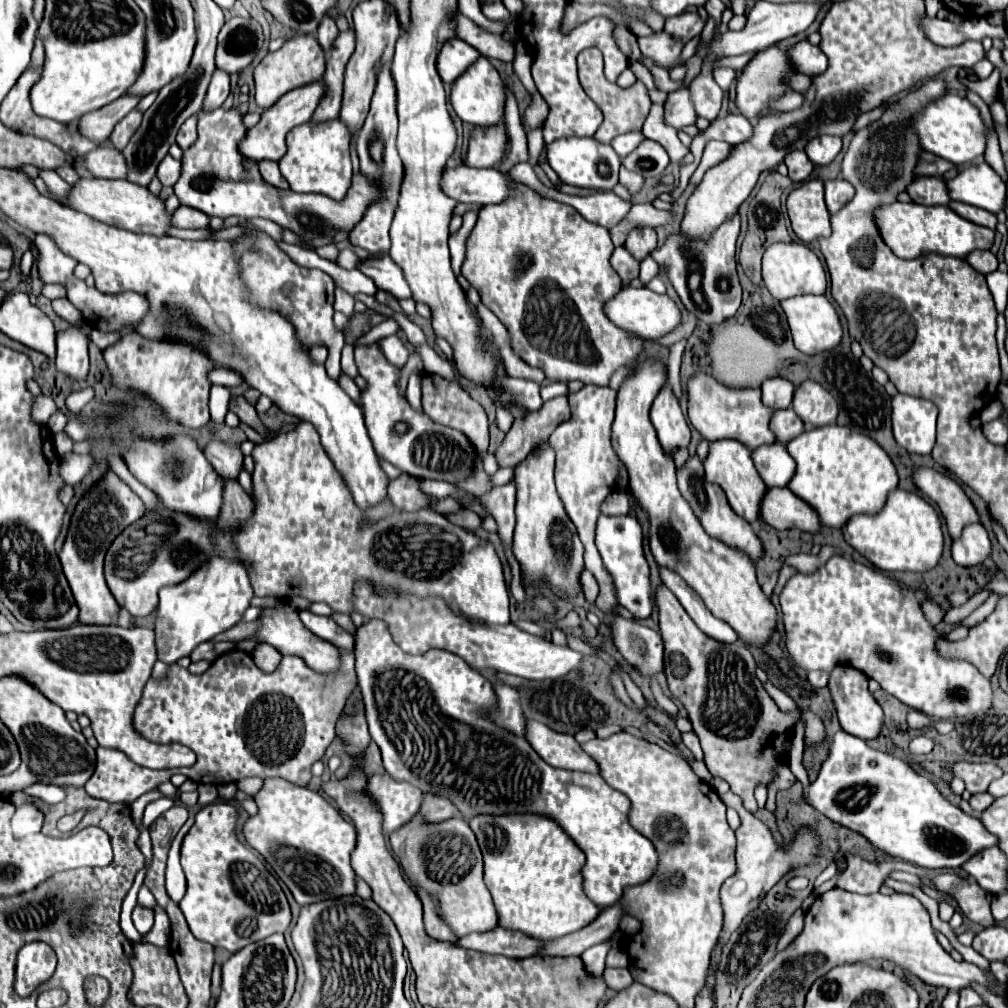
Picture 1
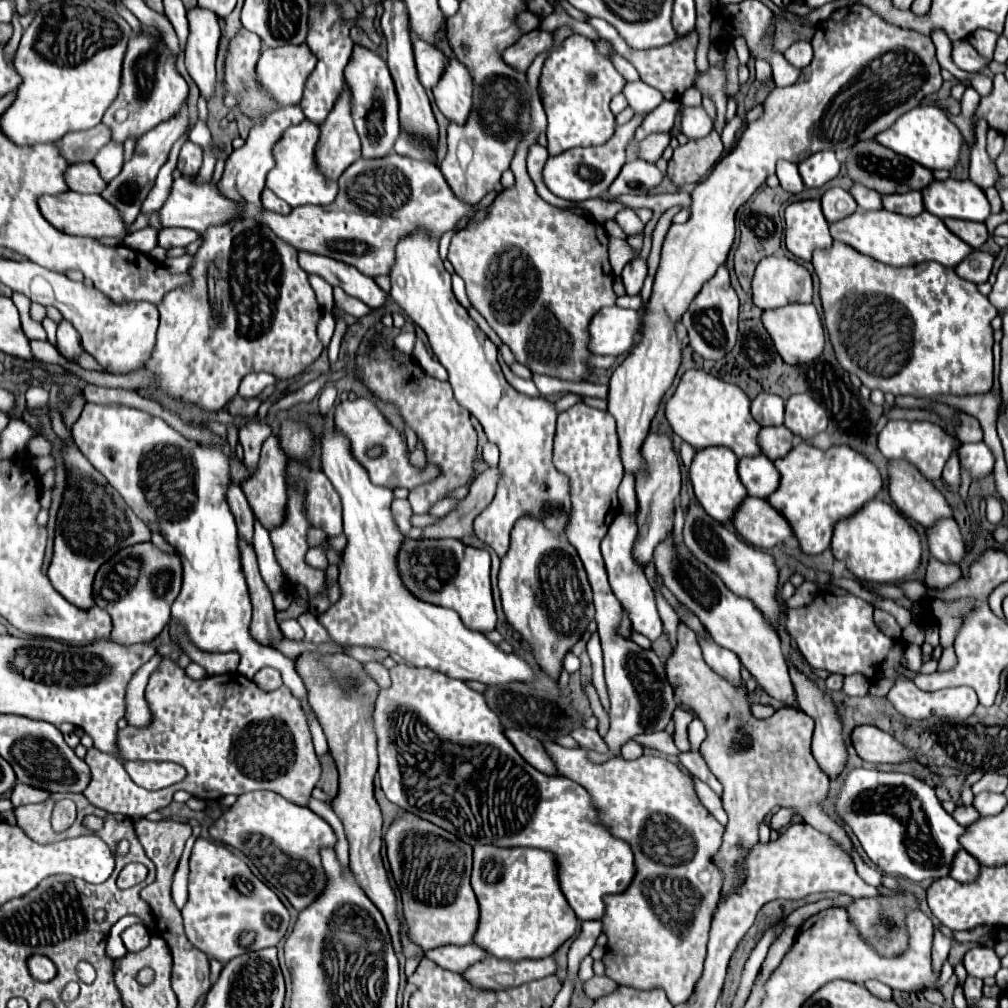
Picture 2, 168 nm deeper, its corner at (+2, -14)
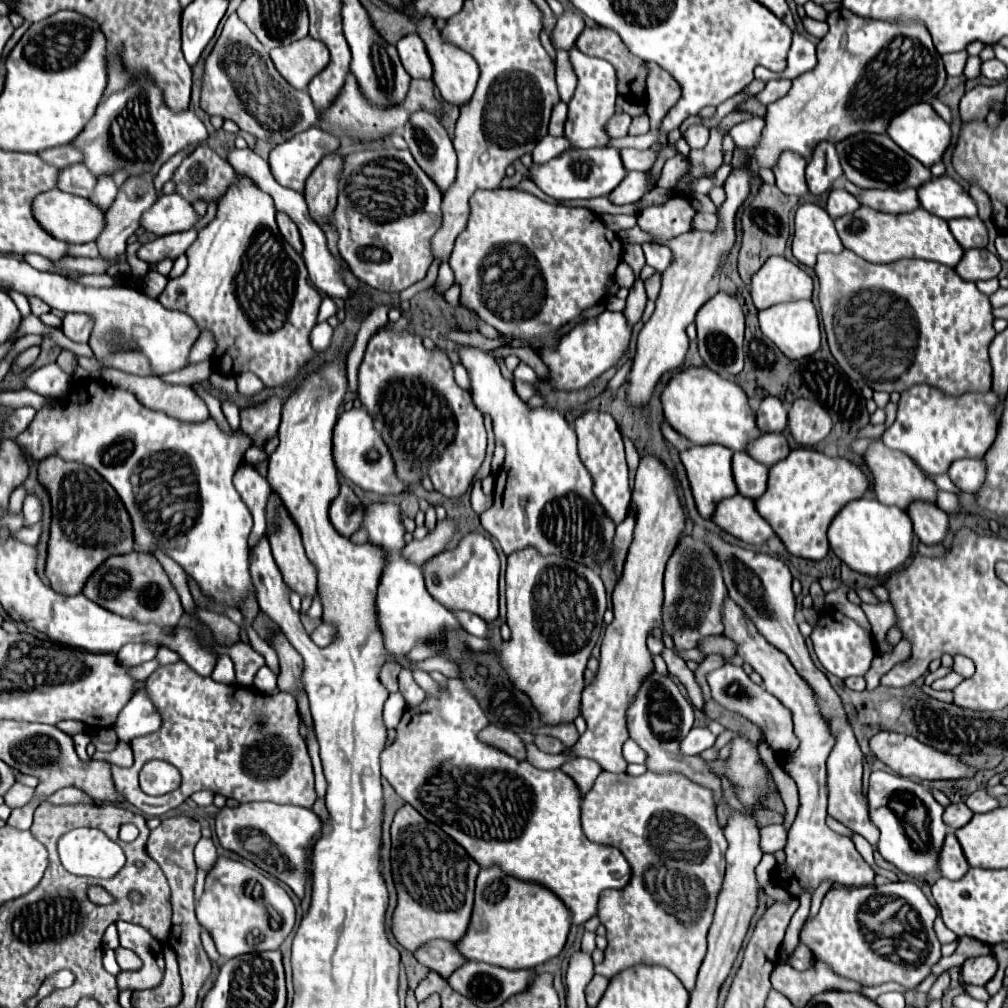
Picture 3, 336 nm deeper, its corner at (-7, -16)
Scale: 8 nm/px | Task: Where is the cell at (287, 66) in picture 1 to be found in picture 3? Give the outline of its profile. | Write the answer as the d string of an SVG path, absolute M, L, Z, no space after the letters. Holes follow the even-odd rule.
M305 36L289 46L273 48L271 58L291 86L305 90L311 78L329 64L329 48L321 40Z

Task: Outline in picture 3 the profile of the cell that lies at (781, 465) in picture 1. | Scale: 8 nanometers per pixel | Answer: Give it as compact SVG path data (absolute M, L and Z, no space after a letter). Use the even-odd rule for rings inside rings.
M735 452L733 476L735 476L735 486L739 488L739 494L755 500L767 490L769 468L753 460L747 452Z

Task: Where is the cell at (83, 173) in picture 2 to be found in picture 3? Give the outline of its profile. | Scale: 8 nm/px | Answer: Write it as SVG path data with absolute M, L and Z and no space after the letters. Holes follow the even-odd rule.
M75 164L75 166L67 166L59 170L57 188L63 192L89 198L95 184L97 184L97 178L83 164Z

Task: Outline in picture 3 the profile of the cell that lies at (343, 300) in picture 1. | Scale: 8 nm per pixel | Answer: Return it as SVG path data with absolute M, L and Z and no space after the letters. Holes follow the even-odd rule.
M327 322L317 324L311 334L309 334L309 344L315 350L325 350L331 346L331 336L333 336L333 328Z

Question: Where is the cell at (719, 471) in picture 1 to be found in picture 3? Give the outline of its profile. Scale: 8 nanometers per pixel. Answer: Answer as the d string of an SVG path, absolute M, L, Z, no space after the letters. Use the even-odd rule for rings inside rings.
M719 444L691 446L679 454L681 464L685 466L685 472L687 472L687 480L691 486L691 494L693 494L697 512L703 518L709 518L713 514L717 502L737 494L737 486L735 486L733 474L731 474L731 456L733 456L733 452L725 446L719 446Z

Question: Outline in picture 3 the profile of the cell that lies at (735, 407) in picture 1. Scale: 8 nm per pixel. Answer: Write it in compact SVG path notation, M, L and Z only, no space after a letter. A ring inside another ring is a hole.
M689 366L673 374L661 392L661 406L665 420L673 430L683 434L689 444L723 444L731 450L745 450L747 442L759 436L745 392L707 366Z

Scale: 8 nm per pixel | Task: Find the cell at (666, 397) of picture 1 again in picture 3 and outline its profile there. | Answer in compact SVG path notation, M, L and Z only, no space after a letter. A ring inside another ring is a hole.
M643 456L637 468L635 486L633 486L633 502L637 504L637 520L635 520L635 536L631 540L631 548L623 566L623 576L617 582L613 590L613 612L615 618L607 626L603 642L601 642L601 658L599 658L599 670L595 674L595 680L583 688L581 694L581 716L587 722L587 730L579 736L577 744L573 748L579 748L579 756L599 760L603 764L603 770L607 772L625 772L627 762L621 754L621 748L625 740L629 738L627 732L627 708L631 706L631 700L635 698L635 692L639 692L639 680L643 676L649 676L653 672L653 658L645 646L645 640L649 636L649 630L661 628L661 602L663 602L663 570L665 564L683 532L685 526L685 512L677 498L677 484L671 472L653 456Z

